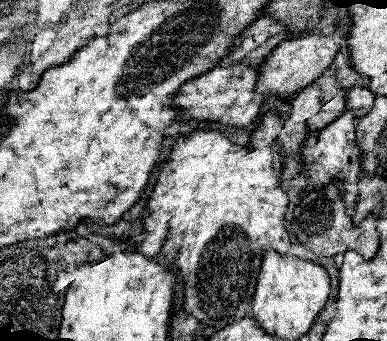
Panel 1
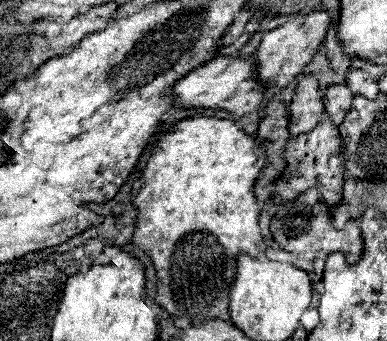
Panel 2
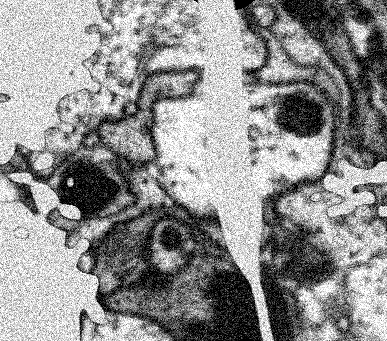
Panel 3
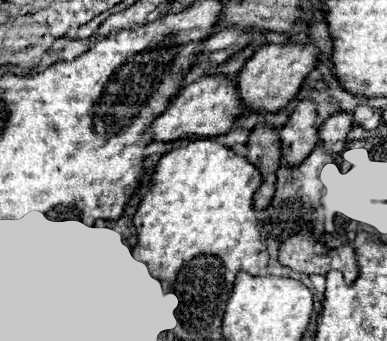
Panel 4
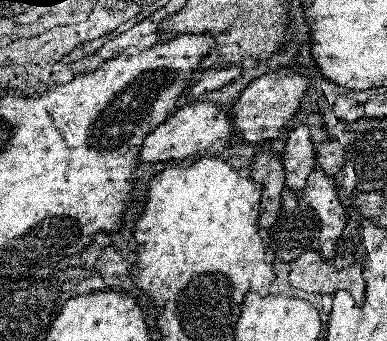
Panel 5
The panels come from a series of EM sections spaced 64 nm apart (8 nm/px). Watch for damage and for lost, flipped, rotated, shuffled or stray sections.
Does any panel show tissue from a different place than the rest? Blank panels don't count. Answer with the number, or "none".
3

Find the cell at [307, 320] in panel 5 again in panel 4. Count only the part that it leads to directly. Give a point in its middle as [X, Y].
[264, 317]

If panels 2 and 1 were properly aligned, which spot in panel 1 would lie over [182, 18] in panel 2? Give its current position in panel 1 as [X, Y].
[179, 26]

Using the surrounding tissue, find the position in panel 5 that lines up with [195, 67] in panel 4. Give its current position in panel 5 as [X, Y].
[202, 86]

